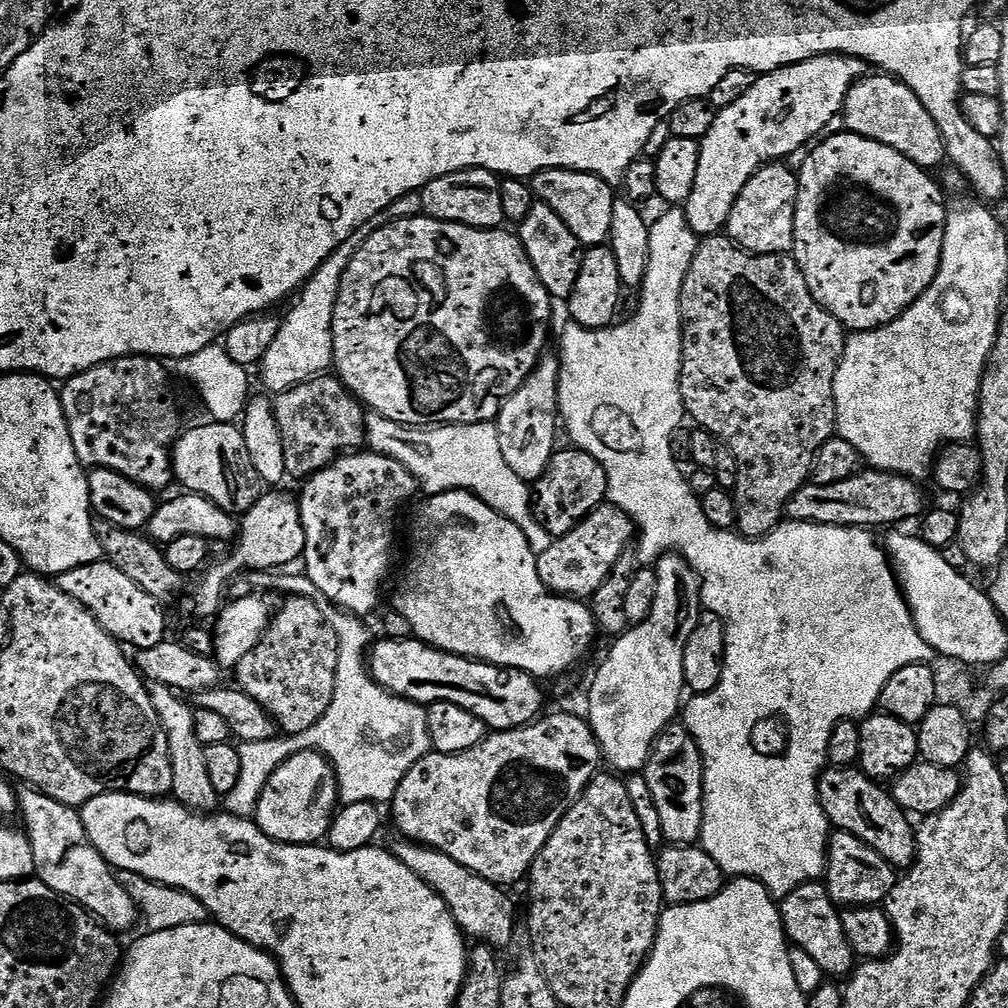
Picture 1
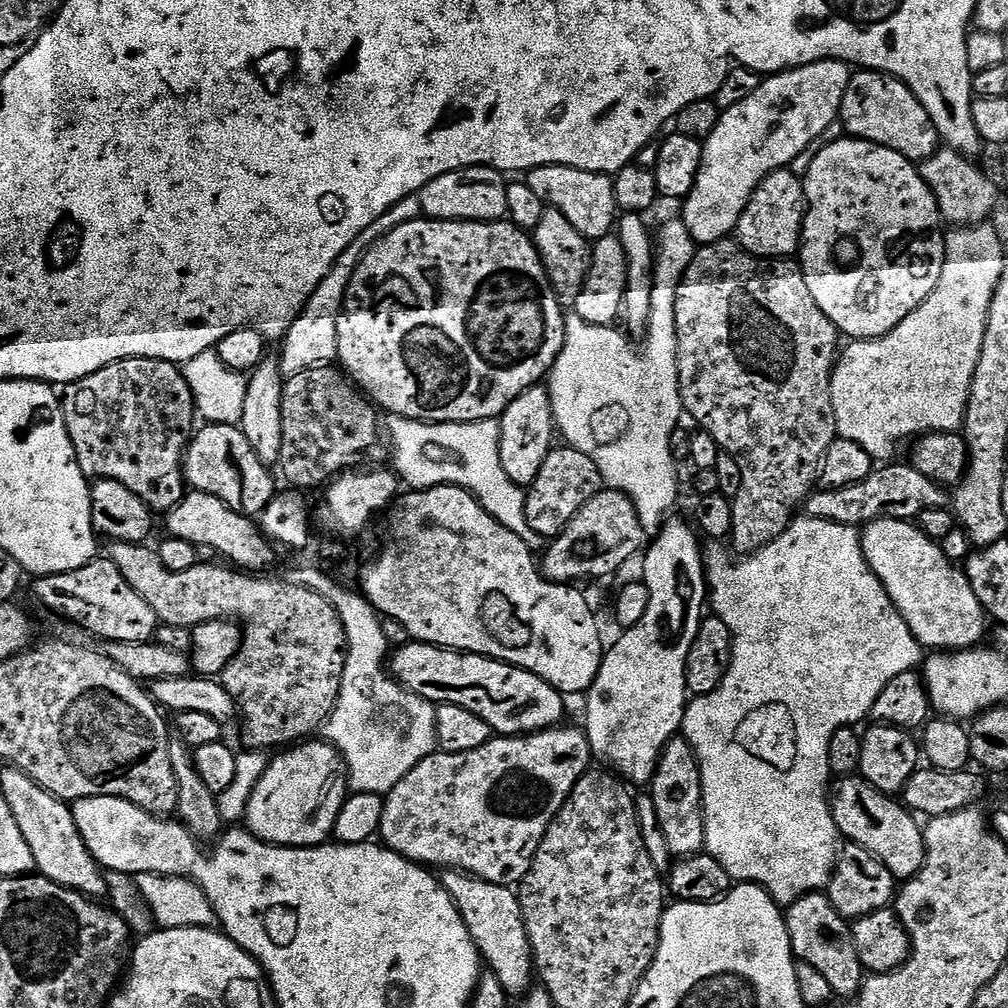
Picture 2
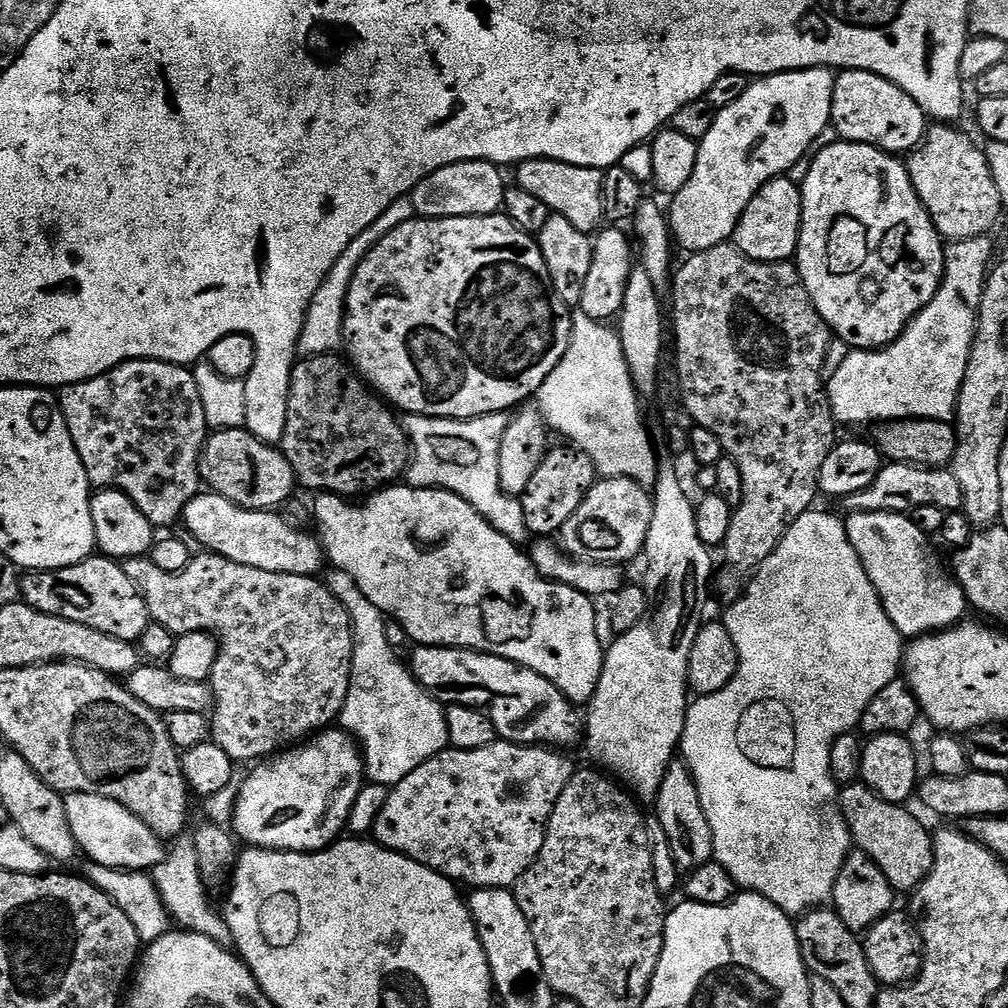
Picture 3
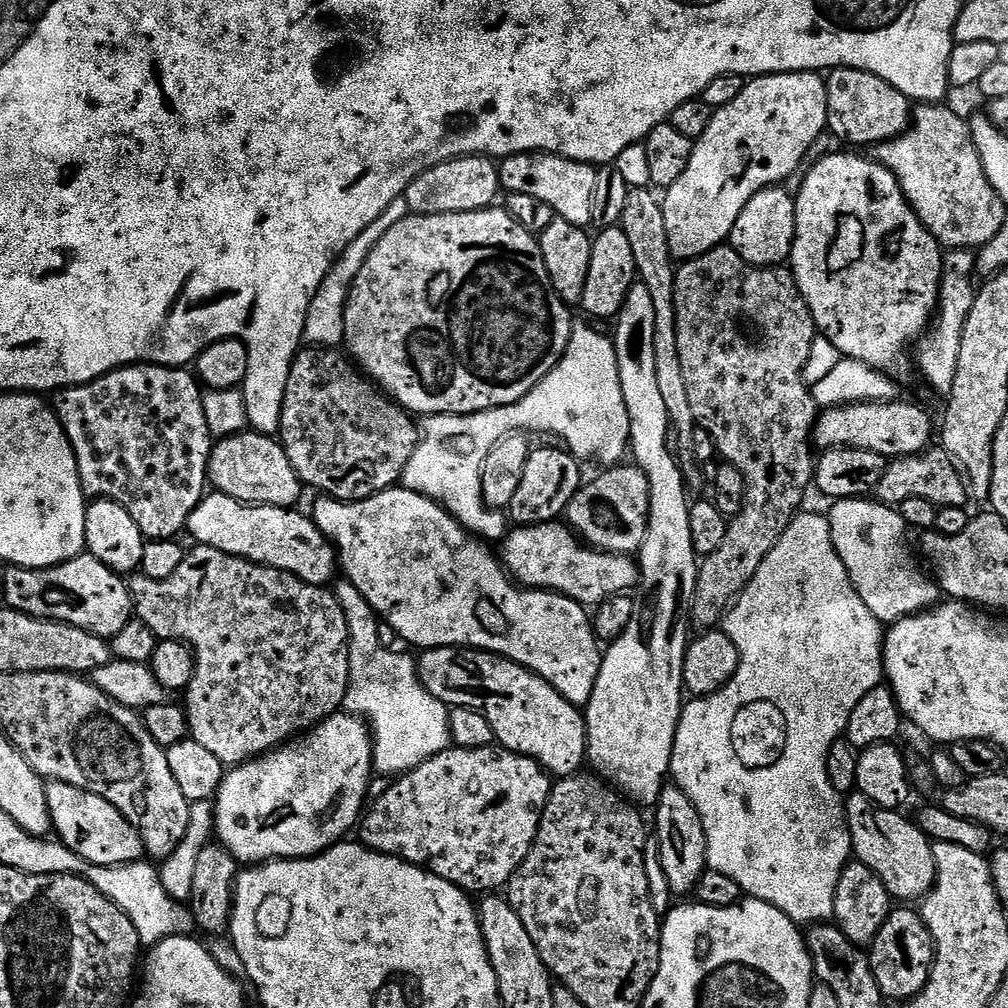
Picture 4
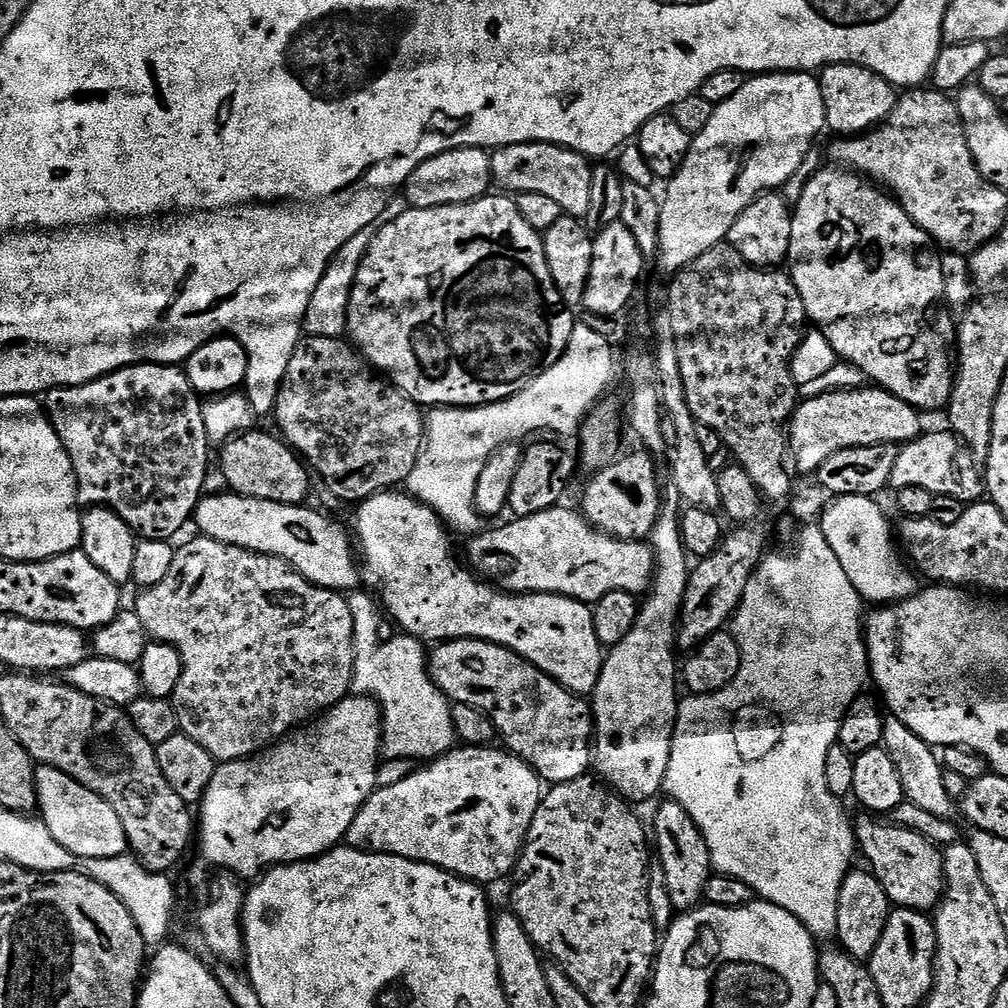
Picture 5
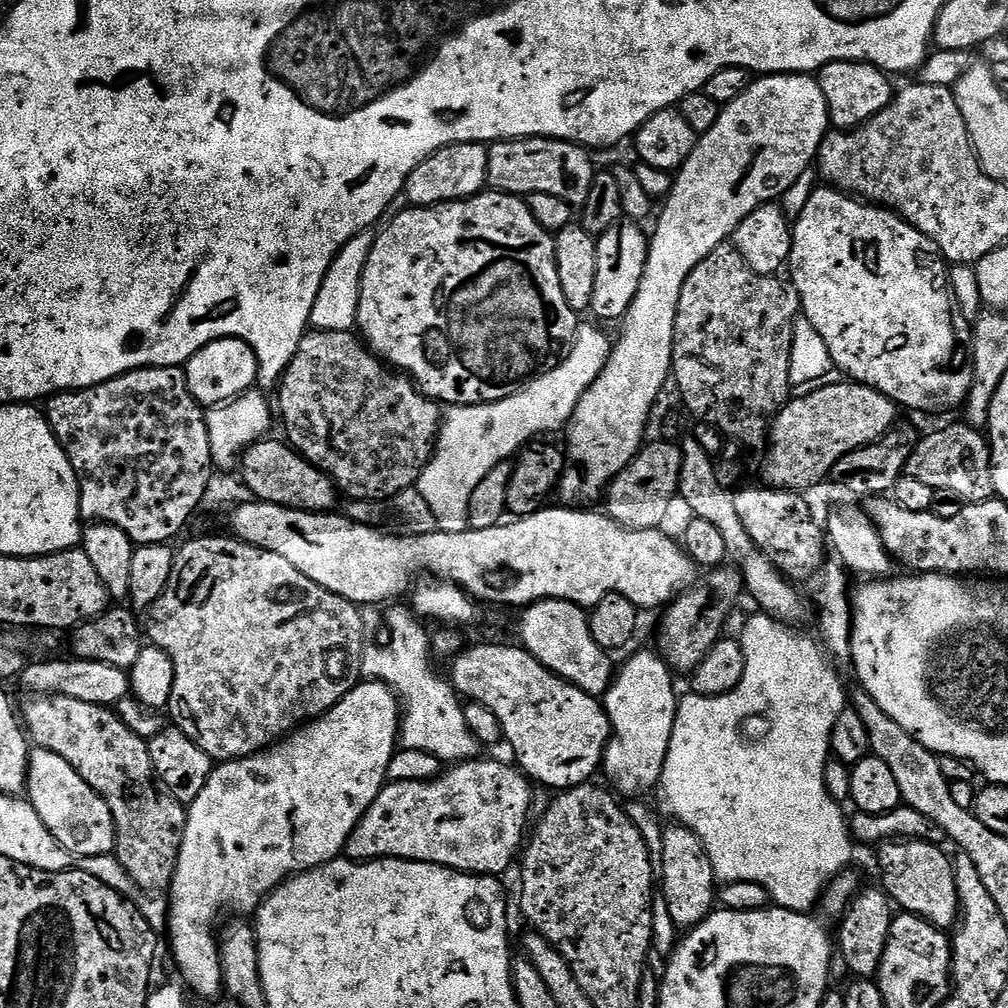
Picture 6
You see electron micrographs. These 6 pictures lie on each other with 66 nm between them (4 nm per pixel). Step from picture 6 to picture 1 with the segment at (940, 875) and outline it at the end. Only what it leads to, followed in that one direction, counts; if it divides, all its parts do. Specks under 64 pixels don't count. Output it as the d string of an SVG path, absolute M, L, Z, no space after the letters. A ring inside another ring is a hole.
M825 767L820 773L820 801L833 829L854 834L866 846L878 850L887 864L907 870L916 863L916 833L909 813L898 806L891 791L883 783L871 780L855 767Z

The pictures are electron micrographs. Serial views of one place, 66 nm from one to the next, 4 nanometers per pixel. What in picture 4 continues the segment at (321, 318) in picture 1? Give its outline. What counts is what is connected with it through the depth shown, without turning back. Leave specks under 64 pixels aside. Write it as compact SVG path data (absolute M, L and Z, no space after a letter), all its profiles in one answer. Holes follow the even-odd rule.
M402 198L396 200L378 218L374 218L374 222L370 222L370 226L366 226L366 230L362 230L362 234L358 234L358 238L354 238L354 242L350 242L350 246L346 246L343 254L336 257L331 272L322 282L318 294L314 294L308 307L304 327L305 341L321 348L336 348L344 344L348 289L358 278L358 270L362 270L366 258L370 258L370 250L374 250L374 246L378 246L382 234L389 232L393 226L398 226L398 222L405 220L409 214L407 202Z

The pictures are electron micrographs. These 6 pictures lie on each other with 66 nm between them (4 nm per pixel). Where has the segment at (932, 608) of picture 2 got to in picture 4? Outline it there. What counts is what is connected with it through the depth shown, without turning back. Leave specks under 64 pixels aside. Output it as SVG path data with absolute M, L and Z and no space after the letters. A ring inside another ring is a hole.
M852 497L835 501L828 521L839 556L866 606L882 624L893 624L935 607L941 601L942 589L929 573L922 570L919 557L914 556L908 542L910 529L904 516L891 505L871 500Z

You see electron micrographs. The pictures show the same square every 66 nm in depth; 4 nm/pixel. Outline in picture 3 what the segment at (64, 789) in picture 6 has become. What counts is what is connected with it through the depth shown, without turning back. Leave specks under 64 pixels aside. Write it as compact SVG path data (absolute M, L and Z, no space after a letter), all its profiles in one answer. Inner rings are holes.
M70 792L64 796L66 822L70 822L70 834L74 834L76 847L84 852L93 864L125 870L151 870L164 861L165 841L155 836L126 806L98 794Z

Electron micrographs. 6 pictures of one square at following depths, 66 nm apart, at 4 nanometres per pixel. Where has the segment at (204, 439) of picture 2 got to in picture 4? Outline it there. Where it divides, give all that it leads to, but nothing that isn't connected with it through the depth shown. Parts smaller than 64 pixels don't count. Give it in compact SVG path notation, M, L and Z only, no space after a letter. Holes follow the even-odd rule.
M251 430L219 439L212 447L209 460L209 481L219 492L244 504L262 504L292 508L300 500L302 481L294 470L284 445L275 437Z

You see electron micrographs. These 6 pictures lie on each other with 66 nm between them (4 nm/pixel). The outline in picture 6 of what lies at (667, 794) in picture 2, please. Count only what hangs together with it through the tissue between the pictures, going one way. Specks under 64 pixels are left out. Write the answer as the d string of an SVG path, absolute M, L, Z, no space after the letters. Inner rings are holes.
M669 823L662 831L662 854L658 857L658 872L664 875L662 899L677 929L691 930L714 910L718 900L716 871L706 854L706 846L685 824Z

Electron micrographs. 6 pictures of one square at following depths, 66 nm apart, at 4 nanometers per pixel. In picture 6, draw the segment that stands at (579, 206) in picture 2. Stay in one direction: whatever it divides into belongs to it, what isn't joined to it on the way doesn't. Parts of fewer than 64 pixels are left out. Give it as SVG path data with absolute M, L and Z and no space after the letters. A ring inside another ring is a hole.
M527 136L525 140L498 140L488 148L488 184L495 191L526 198L530 194L555 194L582 206L590 194L594 167L589 149L569 140Z

